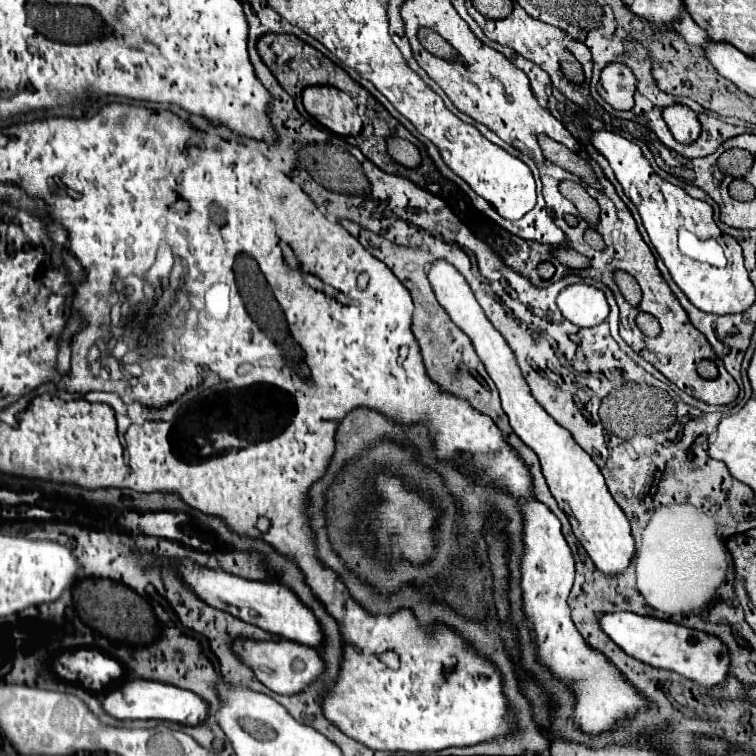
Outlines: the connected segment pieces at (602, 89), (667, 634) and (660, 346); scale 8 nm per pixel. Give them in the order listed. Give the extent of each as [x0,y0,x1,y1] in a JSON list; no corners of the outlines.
[[597,64,637,110],[601,612,731,690],[595,228,739,404]]

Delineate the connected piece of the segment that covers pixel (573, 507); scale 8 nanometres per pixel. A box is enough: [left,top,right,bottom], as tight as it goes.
[427,260,635,574]

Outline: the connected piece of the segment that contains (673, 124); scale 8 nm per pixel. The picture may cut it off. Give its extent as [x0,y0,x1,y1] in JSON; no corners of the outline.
[663,104,701,144]

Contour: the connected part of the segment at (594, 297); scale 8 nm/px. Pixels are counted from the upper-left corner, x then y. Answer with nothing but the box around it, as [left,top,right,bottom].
[557,282,609,328]

